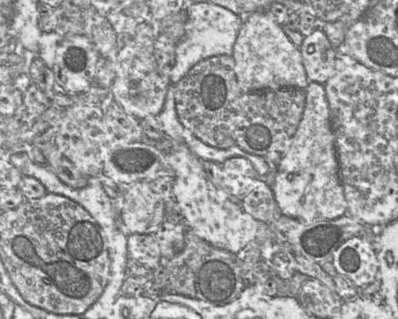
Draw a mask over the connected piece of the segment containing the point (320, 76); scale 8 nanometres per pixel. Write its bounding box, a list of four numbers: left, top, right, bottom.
[299,28,336,85]

